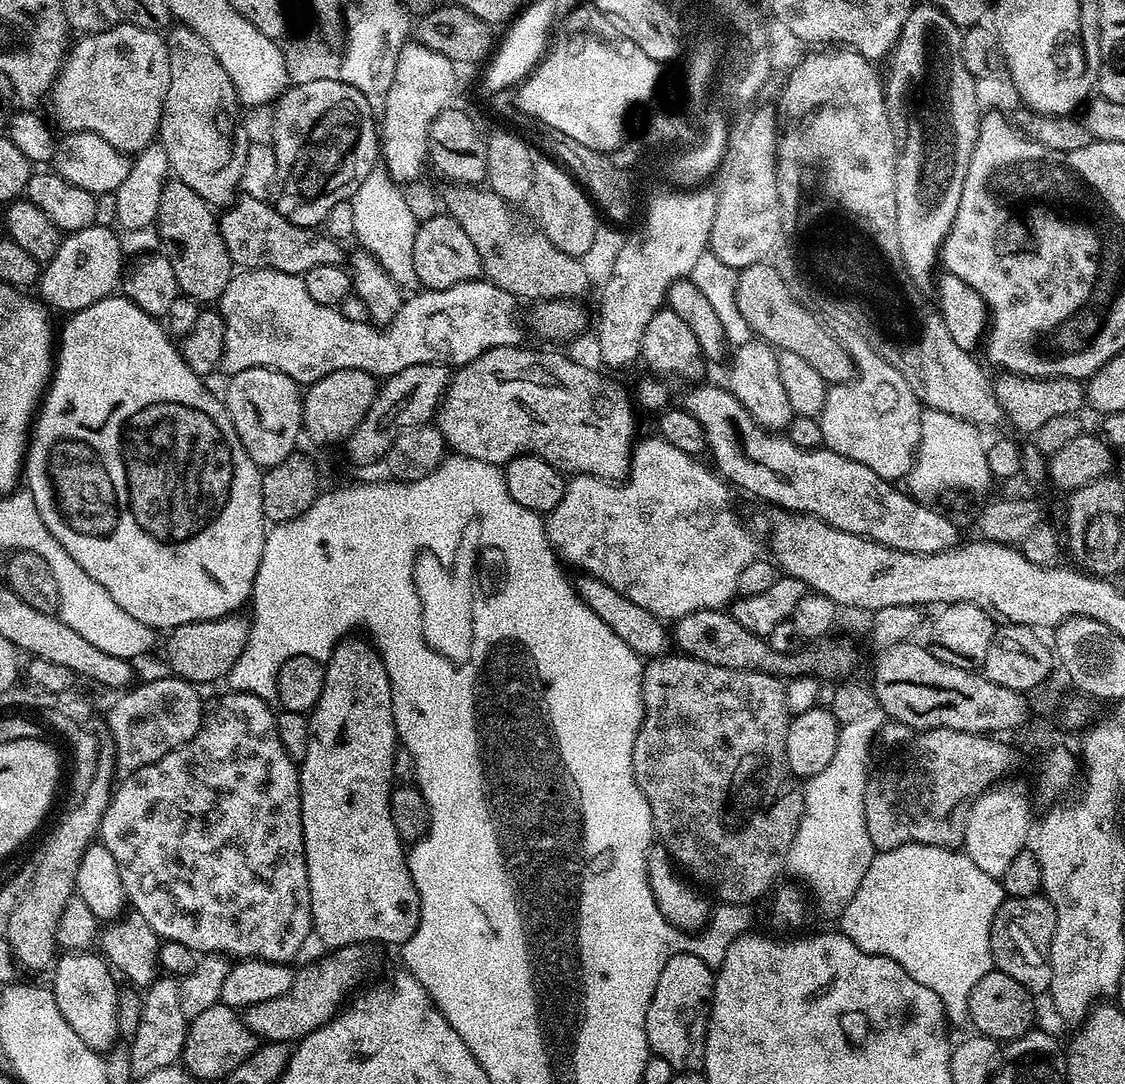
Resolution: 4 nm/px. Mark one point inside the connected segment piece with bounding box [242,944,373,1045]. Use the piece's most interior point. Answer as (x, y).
(314, 997)

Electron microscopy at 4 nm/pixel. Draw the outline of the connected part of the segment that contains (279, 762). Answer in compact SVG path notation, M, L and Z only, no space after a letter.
M225 691L225 696L220 696L216 700L216 705L209 707L204 714L204 721L198 730L198 734L194 734L194 738L190 738L190 742L186 742L182 746L178 746L174 750L170 750L170 754L166 754L158 762L154 762L150 766L142 766L138 770L127 773L123 777L124 780L119 781L118 787L113 791L112 800L106 806L106 814L102 814L102 822L100 823L99 843L106 846L106 850L110 850L110 854L114 854L114 862L118 862L118 874L122 874L122 886L127 903L138 914L142 914L142 918L146 918L146 922L150 922L150 926L155 930L161 941L169 940L170 942L180 942L182 946L186 946L190 951L197 954L219 954L236 960L265 960L266 962L278 962L279 964L291 965L292 959L299 954L307 942L308 936L313 935L312 931L312 907L310 906L310 886L308 885L308 871L306 870L306 854L304 853L304 835L302 834L302 806L300 805L300 774L298 771L297 761L290 758L290 754L286 754L286 750L282 750L282 742L278 742L278 726L276 725L276 712L273 705L262 702L262 698L258 698L254 694L246 694L245 692Z

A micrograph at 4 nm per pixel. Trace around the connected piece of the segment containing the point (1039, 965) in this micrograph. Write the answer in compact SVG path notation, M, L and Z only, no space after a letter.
M1037 894L1032 897L1007 897L1002 902L990 930L992 962L999 971L1010 974L1014 982L1022 982L1033 994L1047 993L1052 987L1050 946L1056 929L1054 906L1048 897Z

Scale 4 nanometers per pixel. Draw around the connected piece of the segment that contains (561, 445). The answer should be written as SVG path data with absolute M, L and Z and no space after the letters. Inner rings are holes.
M524 347L486 350L486 354L455 369L434 417L435 427L444 435L447 447L457 456L478 458L478 462L497 466L506 465L519 456L541 456L550 462L550 466L565 474L597 476L609 482L623 481L632 464L632 449L638 440L637 409L629 393L627 396L614 381L606 381L603 416L596 405L600 396L600 376L594 369L560 352L534 352Z

